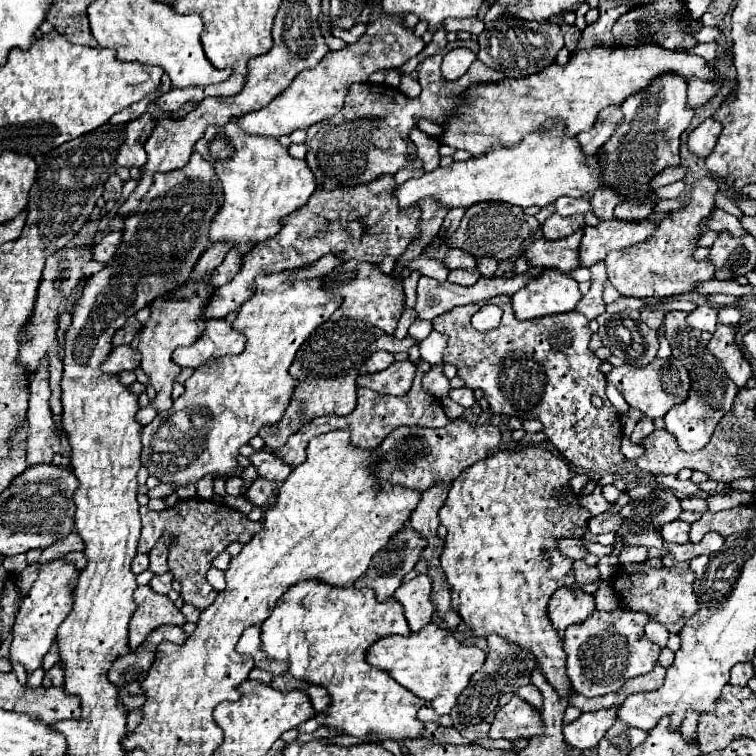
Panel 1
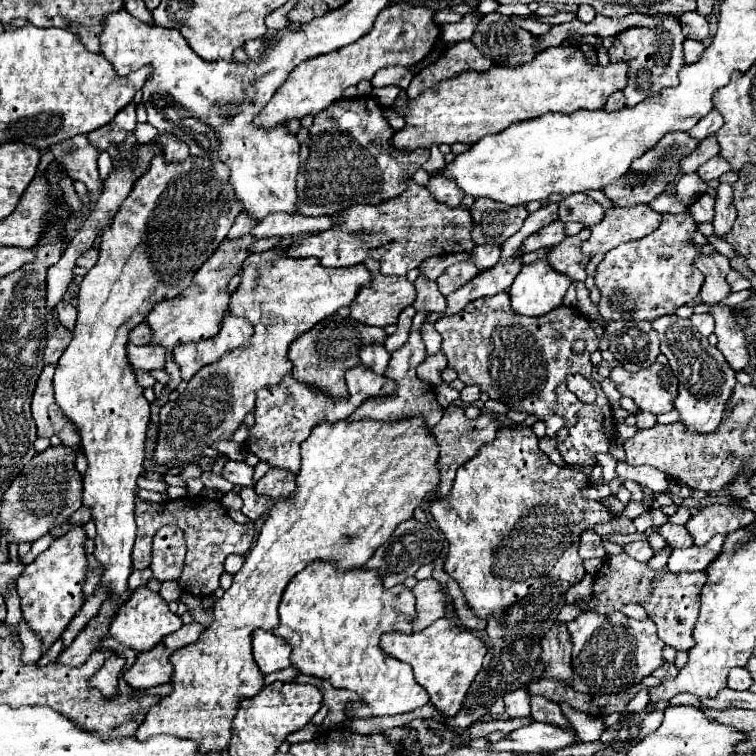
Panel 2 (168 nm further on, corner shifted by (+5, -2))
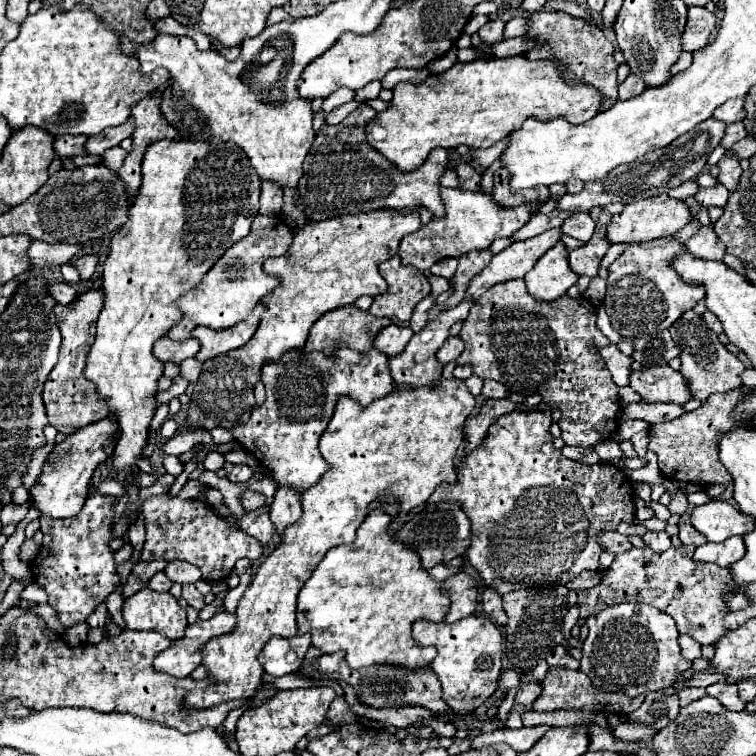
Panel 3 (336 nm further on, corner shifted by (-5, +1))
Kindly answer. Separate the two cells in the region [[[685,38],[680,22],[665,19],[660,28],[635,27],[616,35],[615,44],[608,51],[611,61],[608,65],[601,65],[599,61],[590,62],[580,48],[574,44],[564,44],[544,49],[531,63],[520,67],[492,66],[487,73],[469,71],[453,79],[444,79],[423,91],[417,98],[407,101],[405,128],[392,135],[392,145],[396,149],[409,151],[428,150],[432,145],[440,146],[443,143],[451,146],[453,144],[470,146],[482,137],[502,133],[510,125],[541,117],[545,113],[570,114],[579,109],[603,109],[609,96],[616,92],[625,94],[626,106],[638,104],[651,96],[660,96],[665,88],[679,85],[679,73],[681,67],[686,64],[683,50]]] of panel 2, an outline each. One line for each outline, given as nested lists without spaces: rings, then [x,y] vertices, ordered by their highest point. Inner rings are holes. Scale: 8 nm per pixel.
[[[665,19],[660,28],[635,27],[616,35],[608,56],[611,62],[629,60],[629,82],[623,90],[626,106],[638,104],[651,96],[660,96],[665,88],[679,85],[679,73],[686,64],[683,50],[685,38],[680,22],[670,19]]]
[[[574,44],[560,45],[544,49],[529,64],[516,68],[492,66],[487,73],[465,72],[453,79],[444,79],[437,85],[426,89],[421,95],[407,101],[408,112],[405,128],[392,135],[392,145],[396,149],[415,151],[428,150],[432,145],[445,143],[474,145],[487,135],[502,133],[510,125],[541,117],[545,113],[559,112],[570,114],[579,109],[600,110],[607,103],[609,96],[623,92],[629,82],[629,60],[601,65],[599,61],[590,62],[585,52]]]

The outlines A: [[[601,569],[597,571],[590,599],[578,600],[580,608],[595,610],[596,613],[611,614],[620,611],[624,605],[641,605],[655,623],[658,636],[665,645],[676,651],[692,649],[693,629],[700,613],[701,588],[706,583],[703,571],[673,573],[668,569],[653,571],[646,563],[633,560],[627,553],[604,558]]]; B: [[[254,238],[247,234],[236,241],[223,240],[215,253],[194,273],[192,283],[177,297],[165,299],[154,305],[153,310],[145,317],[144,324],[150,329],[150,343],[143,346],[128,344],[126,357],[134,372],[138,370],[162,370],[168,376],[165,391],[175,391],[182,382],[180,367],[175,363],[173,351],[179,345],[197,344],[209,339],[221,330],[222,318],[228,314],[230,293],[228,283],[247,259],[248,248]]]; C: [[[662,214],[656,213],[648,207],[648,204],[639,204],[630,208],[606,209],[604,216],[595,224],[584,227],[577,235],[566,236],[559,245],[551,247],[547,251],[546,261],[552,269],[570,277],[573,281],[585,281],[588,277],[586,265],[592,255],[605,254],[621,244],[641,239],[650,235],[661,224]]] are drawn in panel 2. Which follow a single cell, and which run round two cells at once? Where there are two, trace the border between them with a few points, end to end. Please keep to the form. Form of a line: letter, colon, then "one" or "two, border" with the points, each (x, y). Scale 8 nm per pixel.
A: one
B: two, border (148, 344), (160, 347), (165, 352), (164, 363), (161, 366), (162, 369)
C: two, border (588, 227), (589, 234), (581, 244), (581, 251), (589, 258)

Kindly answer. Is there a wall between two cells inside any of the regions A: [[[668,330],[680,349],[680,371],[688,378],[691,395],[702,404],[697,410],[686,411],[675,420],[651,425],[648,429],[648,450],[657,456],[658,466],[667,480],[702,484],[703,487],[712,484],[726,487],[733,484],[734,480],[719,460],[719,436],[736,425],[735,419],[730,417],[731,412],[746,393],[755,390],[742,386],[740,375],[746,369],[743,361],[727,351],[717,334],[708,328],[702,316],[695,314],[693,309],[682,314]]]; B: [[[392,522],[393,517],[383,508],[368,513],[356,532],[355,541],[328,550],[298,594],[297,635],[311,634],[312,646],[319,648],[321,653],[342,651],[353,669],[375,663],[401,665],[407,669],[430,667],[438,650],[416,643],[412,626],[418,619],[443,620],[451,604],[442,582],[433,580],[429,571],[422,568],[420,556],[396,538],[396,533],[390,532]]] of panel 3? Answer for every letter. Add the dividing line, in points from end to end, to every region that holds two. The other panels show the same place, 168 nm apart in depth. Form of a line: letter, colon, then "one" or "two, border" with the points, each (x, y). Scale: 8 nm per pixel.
A: two, border (742, 386), (723, 392), (712, 393), (702, 403)
B: one

